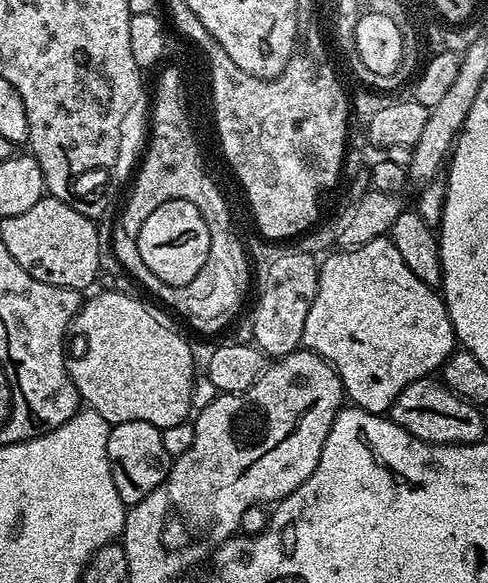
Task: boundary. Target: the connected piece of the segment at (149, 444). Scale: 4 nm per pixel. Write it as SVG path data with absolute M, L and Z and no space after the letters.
M135 420L114 424L108 430L108 457L118 494L125 506L142 502L150 490L154 490L166 478L174 457L162 446L162 431L150 422Z

